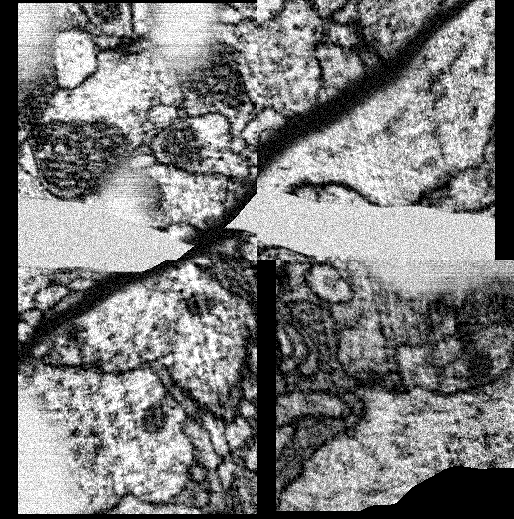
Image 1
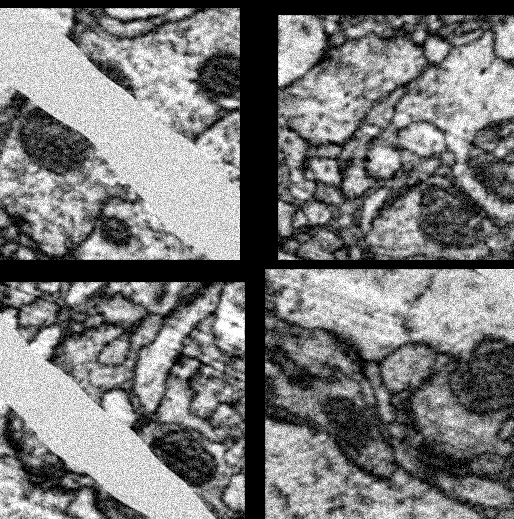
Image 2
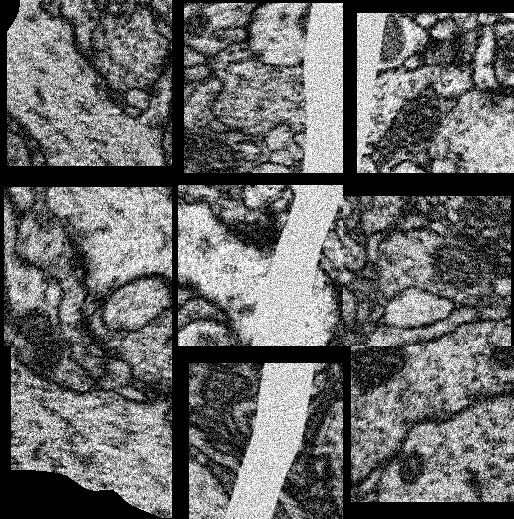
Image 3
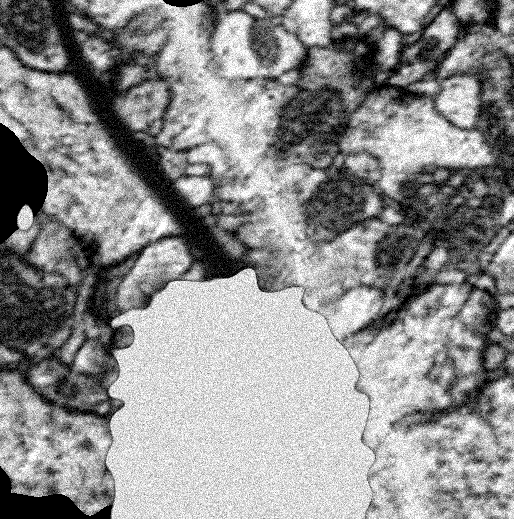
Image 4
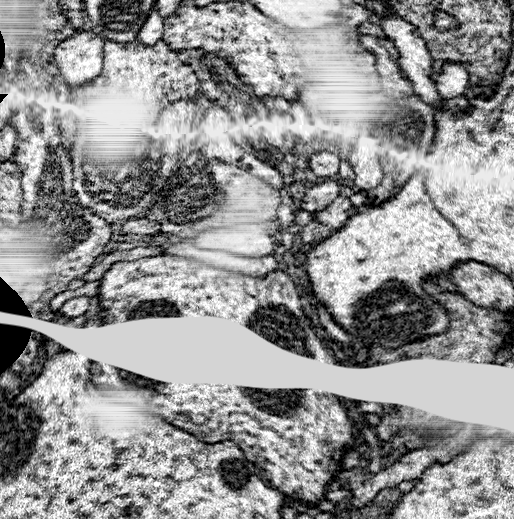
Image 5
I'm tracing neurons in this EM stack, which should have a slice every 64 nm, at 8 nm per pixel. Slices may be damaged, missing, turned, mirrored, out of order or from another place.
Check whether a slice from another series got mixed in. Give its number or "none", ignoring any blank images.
none

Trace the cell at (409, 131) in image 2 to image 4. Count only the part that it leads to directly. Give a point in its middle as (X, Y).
(361, 162)

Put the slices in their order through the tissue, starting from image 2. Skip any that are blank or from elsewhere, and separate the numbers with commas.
2, 5, 3, 1, 4

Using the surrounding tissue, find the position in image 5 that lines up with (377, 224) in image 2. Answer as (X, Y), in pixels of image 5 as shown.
(270, 184)

